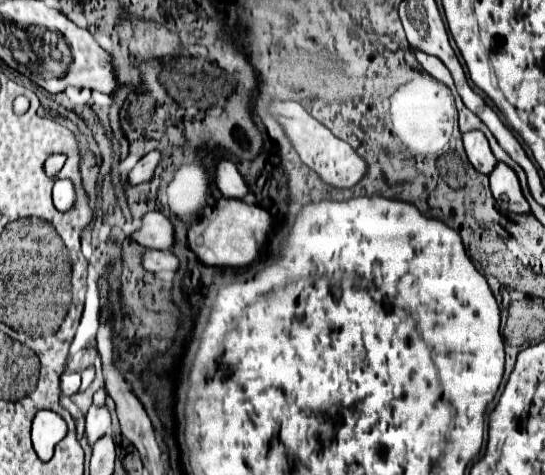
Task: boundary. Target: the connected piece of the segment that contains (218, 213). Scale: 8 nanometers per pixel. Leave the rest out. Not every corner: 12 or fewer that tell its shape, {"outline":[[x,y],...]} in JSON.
{"outline":[[217,199],[189,223],[195,257],[247,267],[271,231],[269,213]]}

